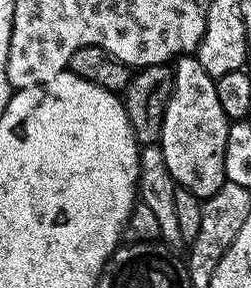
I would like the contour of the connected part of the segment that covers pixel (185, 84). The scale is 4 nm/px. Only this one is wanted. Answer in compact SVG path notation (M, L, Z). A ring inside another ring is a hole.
M180 57L173 63L171 94L167 96L167 104L163 110L161 133L158 147L165 153L165 165L169 165L169 173L173 177L176 188L183 188L195 194L200 201L213 197L217 189L227 182L225 177L225 137L229 120L225 109L221 109L221 101L217 98L215 80L201 69L198 58Z

